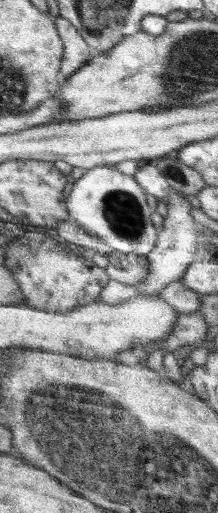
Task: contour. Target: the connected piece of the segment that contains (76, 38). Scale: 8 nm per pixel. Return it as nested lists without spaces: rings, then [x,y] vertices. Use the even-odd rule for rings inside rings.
[[[60,16],[56,20],[58,33],[61,34],[62,41],[65,42],[65,58],[61,73],[66,79],[84,67],[94,57],[94,53],[90,49],[89,42],[86,42],[85,38],[77,32],[72,21]]]

